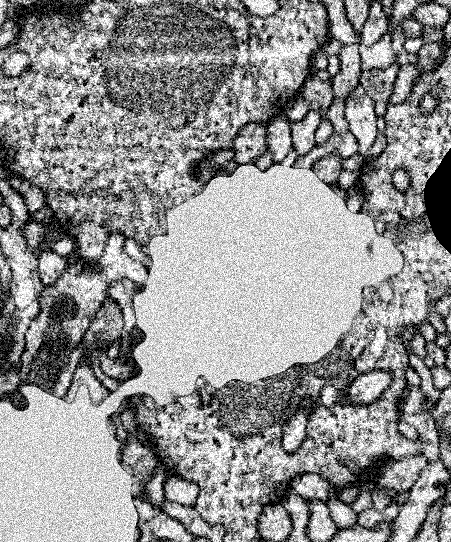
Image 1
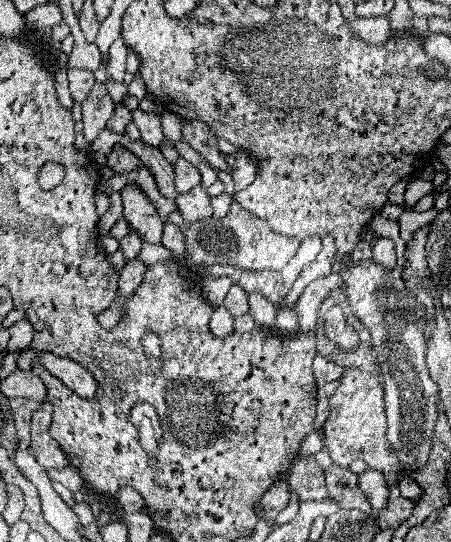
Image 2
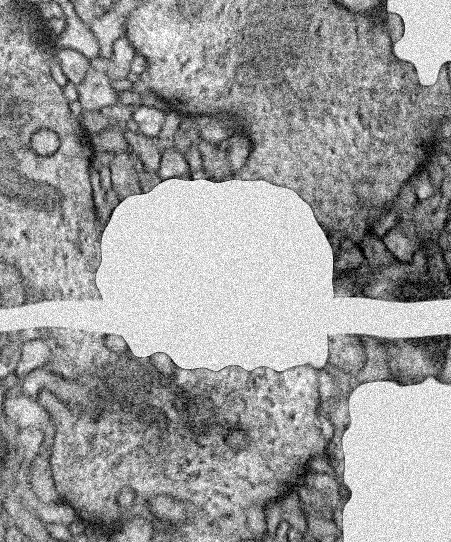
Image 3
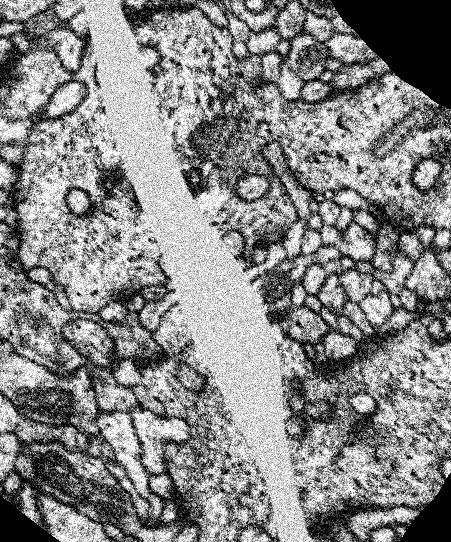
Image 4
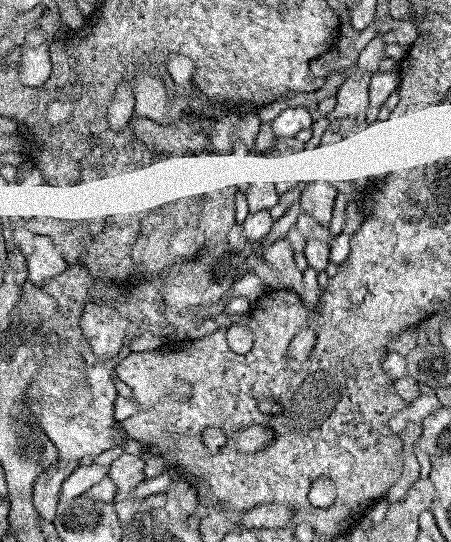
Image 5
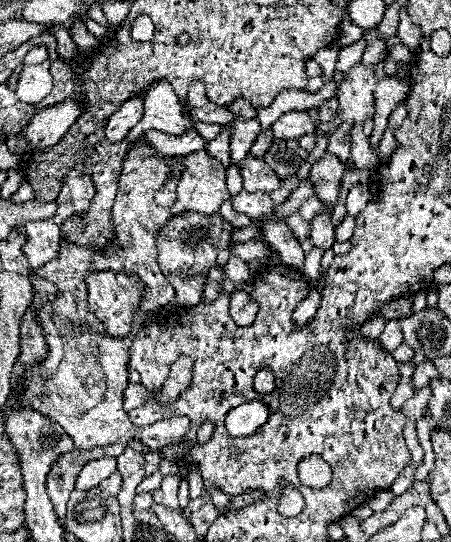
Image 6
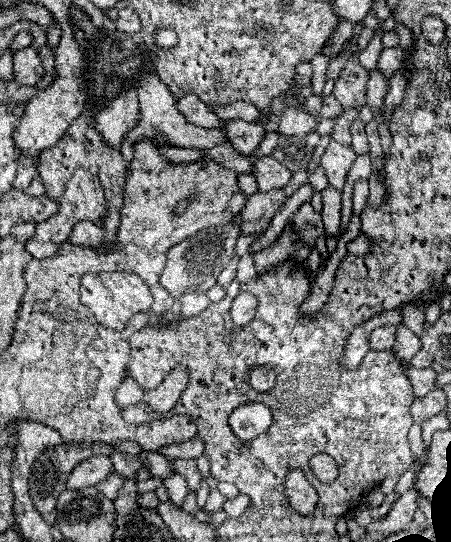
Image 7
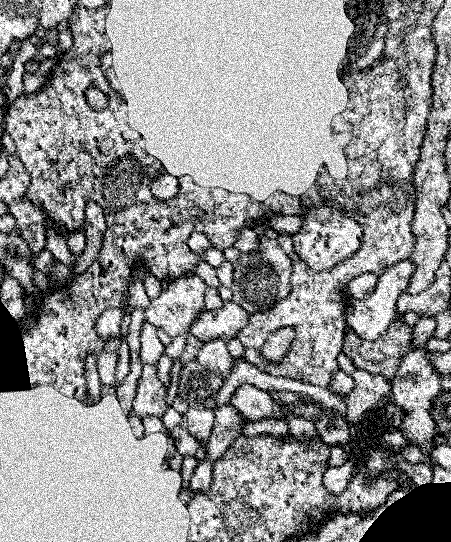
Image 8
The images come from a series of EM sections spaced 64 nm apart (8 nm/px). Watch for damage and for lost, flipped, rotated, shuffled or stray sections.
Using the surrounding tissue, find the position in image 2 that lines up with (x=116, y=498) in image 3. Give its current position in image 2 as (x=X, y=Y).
(x=118, y=487)

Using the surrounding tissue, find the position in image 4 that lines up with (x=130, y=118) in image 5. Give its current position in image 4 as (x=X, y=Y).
(x=294, y=416)

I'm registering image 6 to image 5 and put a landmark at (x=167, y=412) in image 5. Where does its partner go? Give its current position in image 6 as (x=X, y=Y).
(x=168, y=398)

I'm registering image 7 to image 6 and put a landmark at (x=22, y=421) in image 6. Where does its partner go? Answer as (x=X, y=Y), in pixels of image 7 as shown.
(x=7, y=419)

